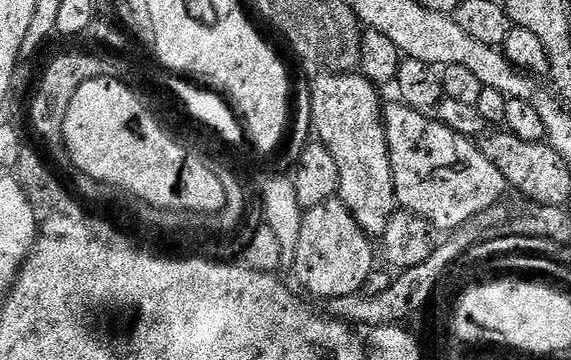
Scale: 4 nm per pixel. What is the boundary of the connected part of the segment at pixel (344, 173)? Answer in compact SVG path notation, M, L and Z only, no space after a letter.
M363 73L319 75L321 78L312 86L312 118L316 121L315 137L334 156L340 172L339 201L348 207L348 211L358 220L358 224L369 236L384 234L392 217L398 210L398 191L396 172L392 165L390 134L386 129L386 114L380 111L380 98L376 95L377 87Z

